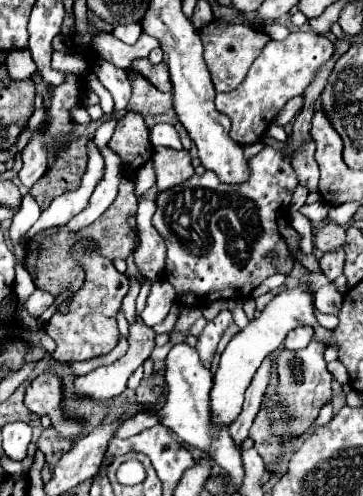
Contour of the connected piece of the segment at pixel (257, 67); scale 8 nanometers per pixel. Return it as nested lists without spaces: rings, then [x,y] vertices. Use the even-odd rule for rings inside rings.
[[[305,31],[291,33],[283,41],[269,41],[253,61],[245,81],[235,91],[217,93],[215,97],[215,107],[231,119],[231,139],[241,145],[251,145],[263,139],[273,117],[289,99],[303,95],[319,65],[323,65],[331,55],[333,43],[329,39]]]

